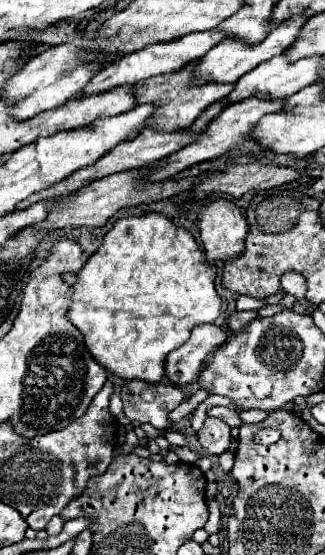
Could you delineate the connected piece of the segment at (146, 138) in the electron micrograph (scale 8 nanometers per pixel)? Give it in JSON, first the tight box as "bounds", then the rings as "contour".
{"bounds":[18,102,220,208],"contour":[[[214,102],[212,106],[208,106],[194,122],[190,128],[182,128],[182,130],[174,130],[174,132],[158,132],[154,130],[152,126],[146,126],[140,130],[140,134],[132,140],[126,140],[124,144],[120,144],[118,148],[114,148],[112,152],[104,154],[104,160],[98,160],[96,164],[92,164],[92,168],[82,168],[80,172],[74,172],[72,176],[64,178],[60,184],[44,190],[44,192],[38,192],[36,196],[30,196],[30,200],[18,204],[18,208],[26,208],[30,204],[34,204],[36,200],[44,200],[44,198],[52,198],[52,196],[62,196],[62,194],[70,194],[70,192],[76,192],[80,188],[84,188],[84,184],[90,184],[92,180],[100,180],[104,176],[110,176],[110,174],[116,174],[116,172],[124,172],[124,170],[132,170],[132,168],[142,168],[142,166],[148,166],[148,164],[154,164],[156,160],[162,160],[164,156],[170,156],[172,152],[178,152],[180,148],[184,148],[188,142],[194,140],[194,136],[200,136],[202,132],[206,132],[210,120],[220,114],[220,102]]]}

